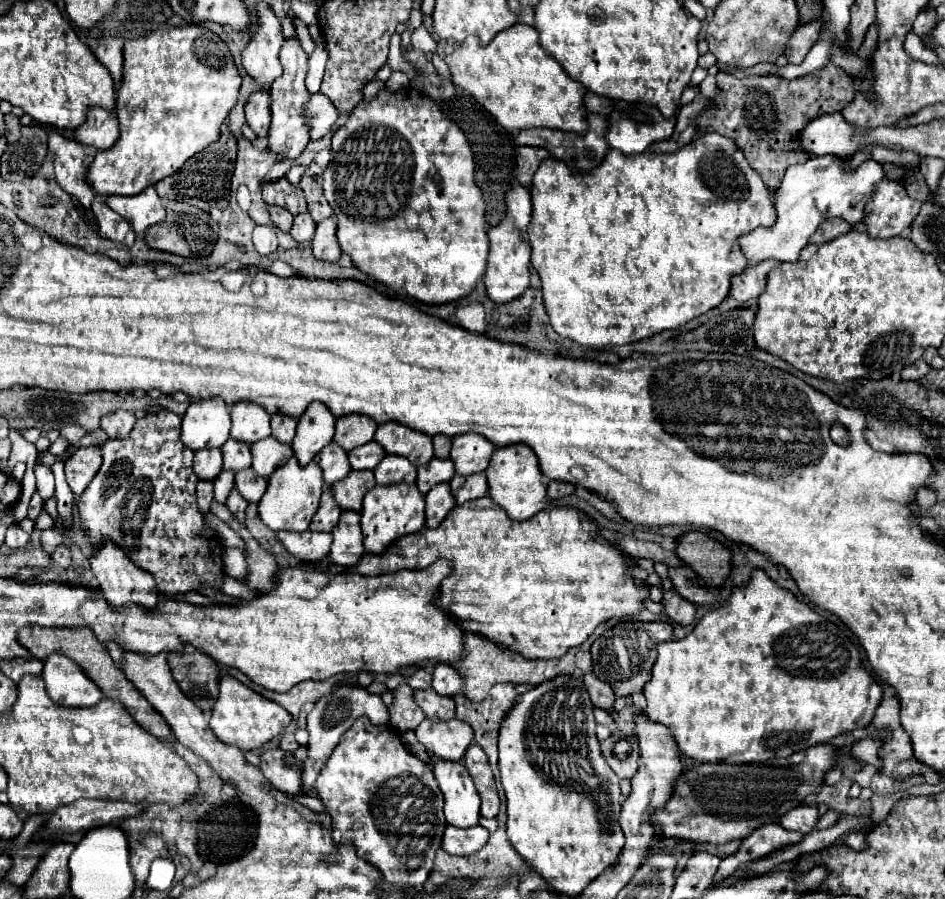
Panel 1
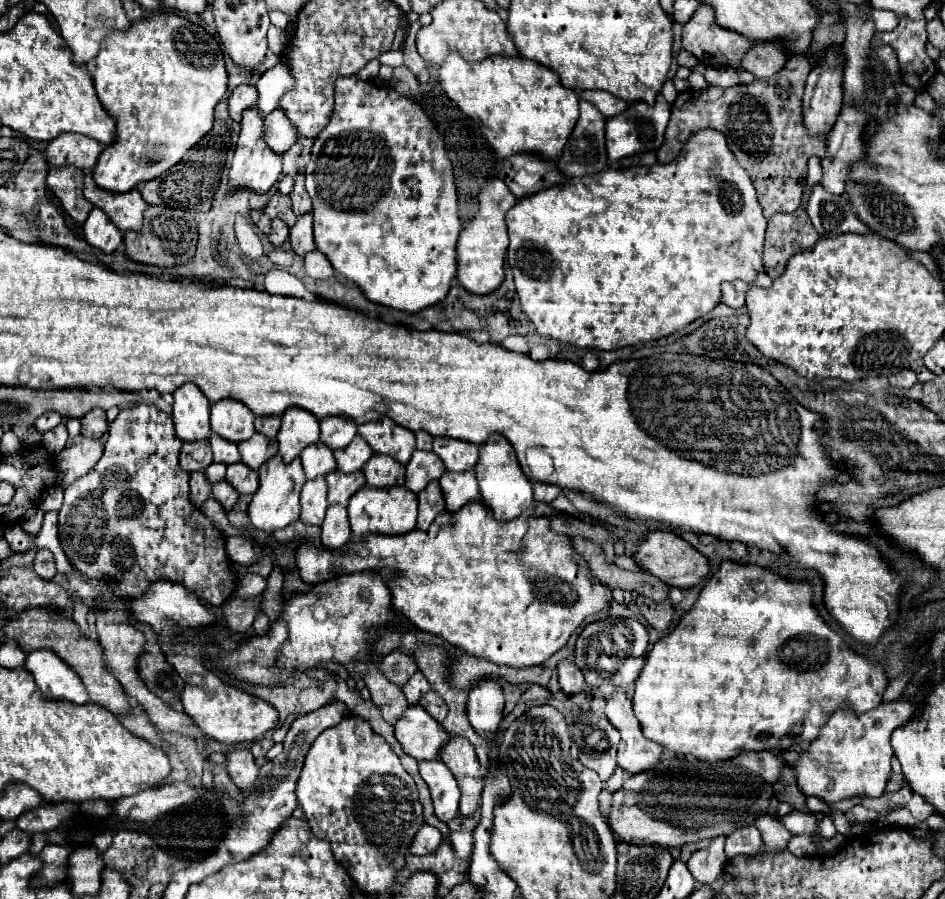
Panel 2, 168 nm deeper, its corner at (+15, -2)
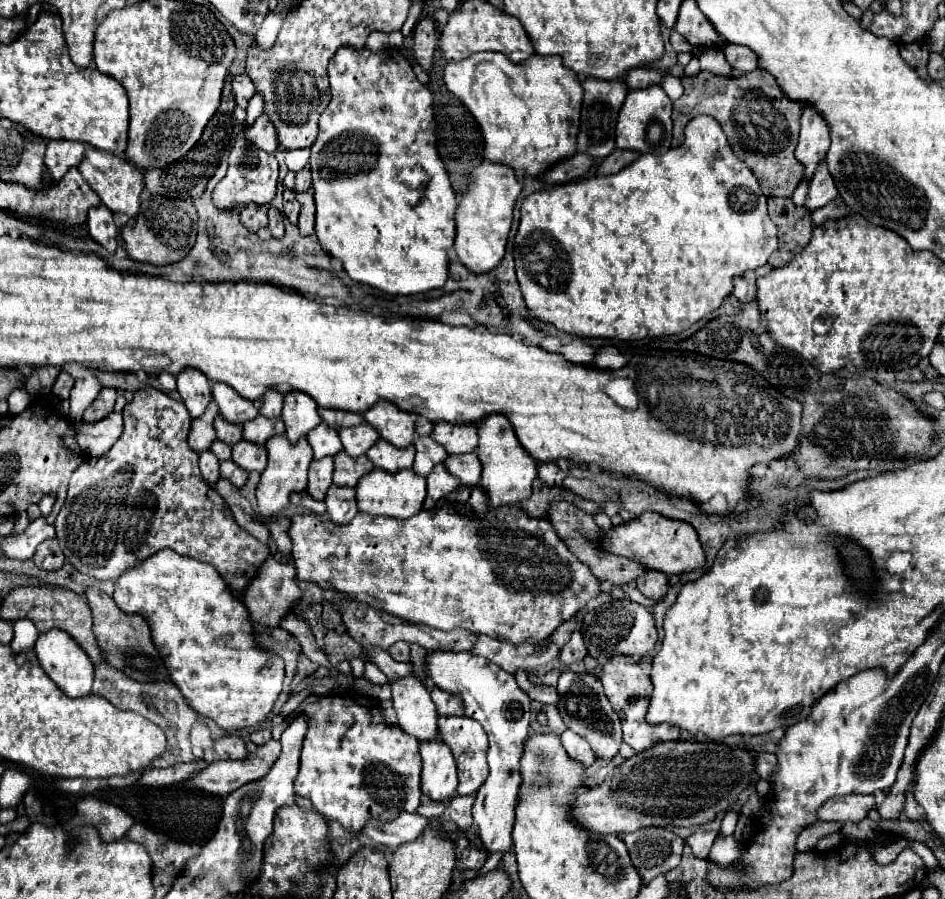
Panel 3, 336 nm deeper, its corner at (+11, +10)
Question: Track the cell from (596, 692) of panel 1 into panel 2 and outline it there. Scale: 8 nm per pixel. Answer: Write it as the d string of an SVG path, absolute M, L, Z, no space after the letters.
M562 659L558 663L558 683L566 695L574 695L584 687L584 675L574 661Z

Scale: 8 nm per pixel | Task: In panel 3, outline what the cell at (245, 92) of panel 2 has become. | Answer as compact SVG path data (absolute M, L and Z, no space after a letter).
M236 75L232 79L232 93L234 93L234 99L236 103L246 109L248 107L248 101L252 99L252 95L256 93L256 87L252 83L252 79L248 79L248 75Z

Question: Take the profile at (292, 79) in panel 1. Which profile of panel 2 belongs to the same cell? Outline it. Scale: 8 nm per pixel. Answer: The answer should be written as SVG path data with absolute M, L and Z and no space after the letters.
M254 107L254 109L244 111L240 139L238 139L234 161L230 167L230 183L228 183L230 191L246 189L252 193L268 193L268 189L278 181L280 171L282 171L282 157L276 155L274 151L268 151L262 129L264 129L264 117L258 113L258 109Z

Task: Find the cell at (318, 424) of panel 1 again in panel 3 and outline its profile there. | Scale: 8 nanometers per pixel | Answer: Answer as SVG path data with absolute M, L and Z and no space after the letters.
M292 391L284 395L282 421L286 425L288 441L296 443L300 437L308 435L308 431L312 431L322 419L318 415L316 403L312 403L308 395L300 395L300 391Z

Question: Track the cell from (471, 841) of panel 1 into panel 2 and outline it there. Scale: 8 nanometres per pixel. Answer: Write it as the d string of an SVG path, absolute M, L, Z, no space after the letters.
M422 825L410 843L410 853L412 855L426 855L428 851L436 851L438 845L440 845L440 831L436 827Z

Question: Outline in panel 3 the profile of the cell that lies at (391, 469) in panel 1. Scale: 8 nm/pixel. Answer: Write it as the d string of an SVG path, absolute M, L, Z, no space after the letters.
M378 441L376 445L372 445L372 449L368 449L368 459L374 463L376 469L396 473L396 471L412 467L414 447L410 445L406 449L398 449L394 445L390 445L388 441Z

